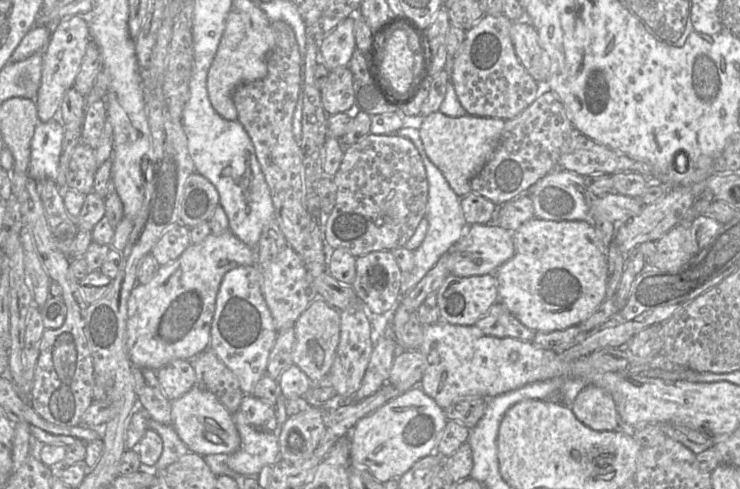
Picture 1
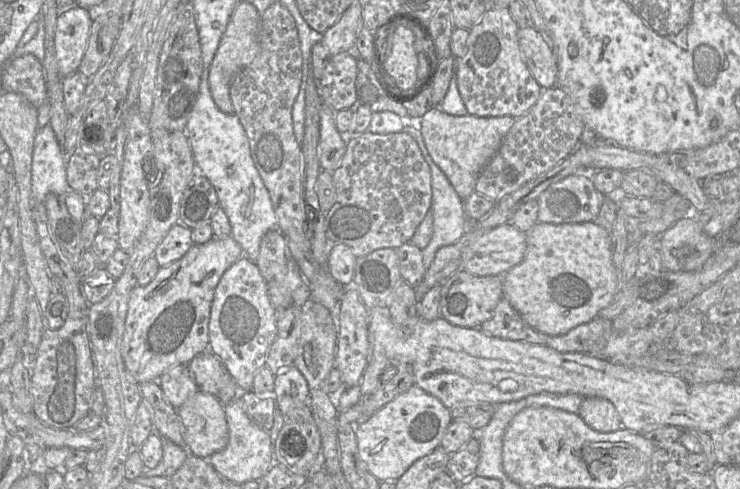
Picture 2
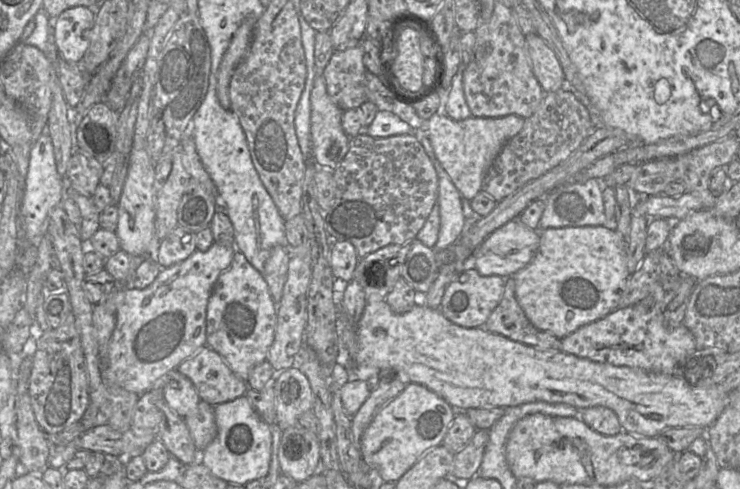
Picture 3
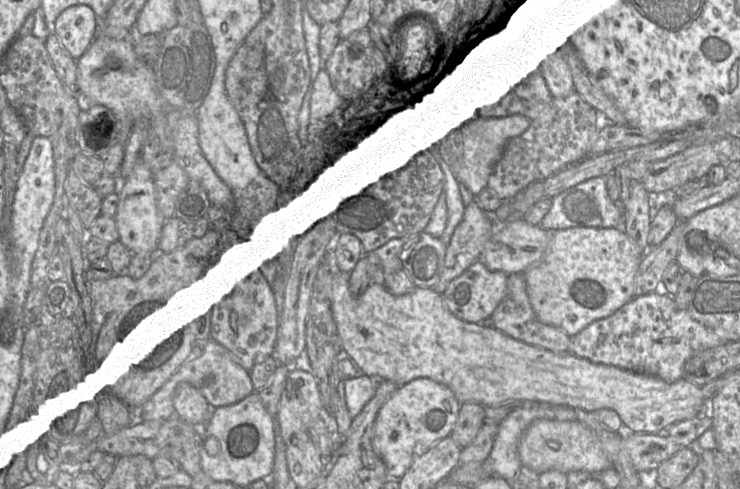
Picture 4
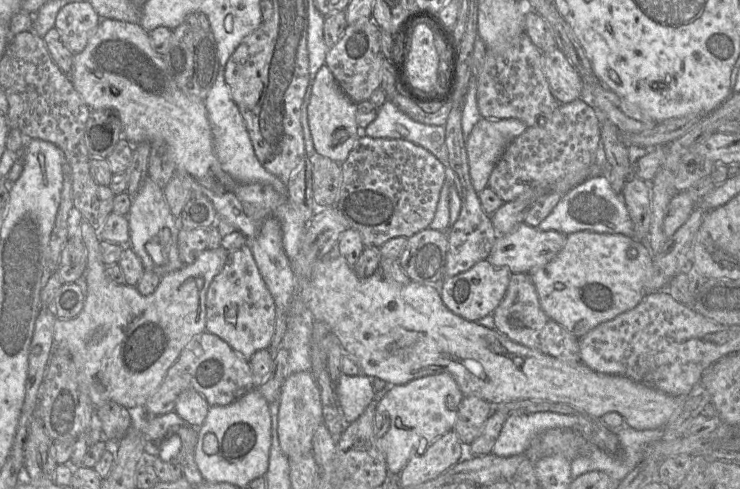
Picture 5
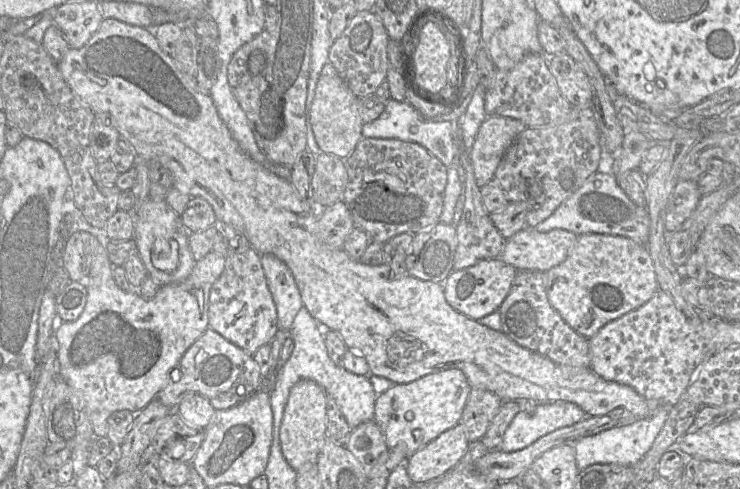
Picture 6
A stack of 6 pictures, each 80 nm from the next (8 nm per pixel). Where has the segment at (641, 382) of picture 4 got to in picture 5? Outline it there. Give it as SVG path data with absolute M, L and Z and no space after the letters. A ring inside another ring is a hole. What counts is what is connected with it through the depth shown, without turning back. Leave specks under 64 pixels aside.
M342 256L319 260L312 269L310 279L299 290L299 297L314 320L323 321L331 328L345 355L356 361L361 374L379 378L390 386L448 373L465 397L477 396L494 407L506 401L523 399L564 403L582 409L594 418L617 412L627 426L636 430L663 428L684 399L624 376L596 372L582 362L568 362L546 355L510 340L495 328L488 329L478 322L465 320L444 305L439 285L412 281L401 285L385 278L380 270L367 278L360 278Z

